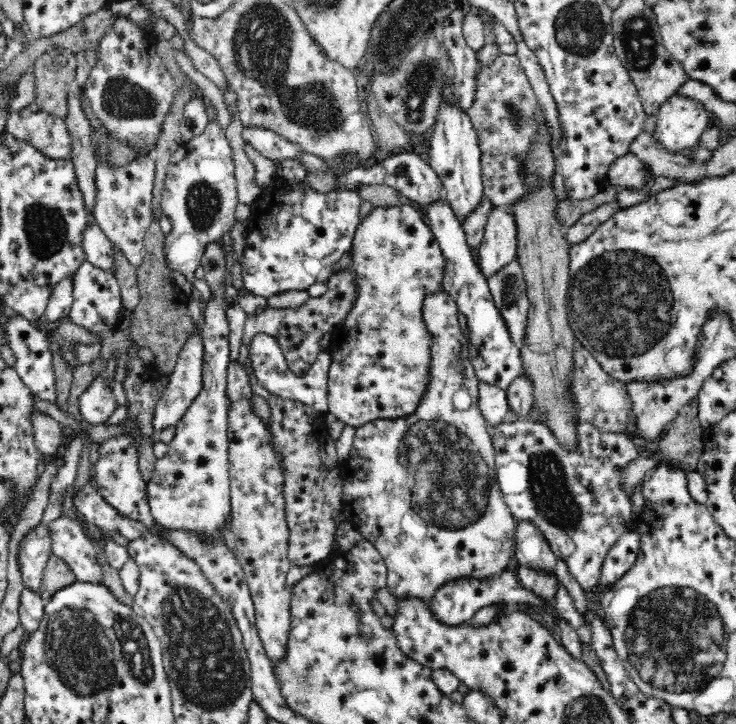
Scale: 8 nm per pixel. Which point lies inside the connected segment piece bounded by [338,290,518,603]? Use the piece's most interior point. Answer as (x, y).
(423, 489)

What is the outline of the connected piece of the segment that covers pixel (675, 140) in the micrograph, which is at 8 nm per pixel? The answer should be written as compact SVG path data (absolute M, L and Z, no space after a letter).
M677 94L660 106L655 117L653 138L668 153L681 153L684 148L696 147L705 134L704 130L715 125L701 104Z

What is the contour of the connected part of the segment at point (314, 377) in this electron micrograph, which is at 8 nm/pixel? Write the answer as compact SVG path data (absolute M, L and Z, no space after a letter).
M257 332L254 334L249 344L249 357L254 376L266 390L269 390L275 395L310 405L319 412L324 411L327 413L327 408L329 407L328 374L330 372L330 366L334 362L334 357L332 357L329 348L318 353L316 362L306 372L306 376L302 376L302 378L292 374L292 371L288 368L287 360L283 355L283 350L280 347L278 339L276 339L276 335L270 335L270 333L265 332Z

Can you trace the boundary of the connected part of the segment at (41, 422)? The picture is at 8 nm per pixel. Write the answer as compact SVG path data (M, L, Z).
M38 409L30 414L30 424L36 448L45 455L56 454L62 446L62 425Z

